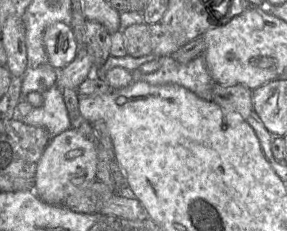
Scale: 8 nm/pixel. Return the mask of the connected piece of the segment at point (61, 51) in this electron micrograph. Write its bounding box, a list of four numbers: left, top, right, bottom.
[43,22,79,70]

